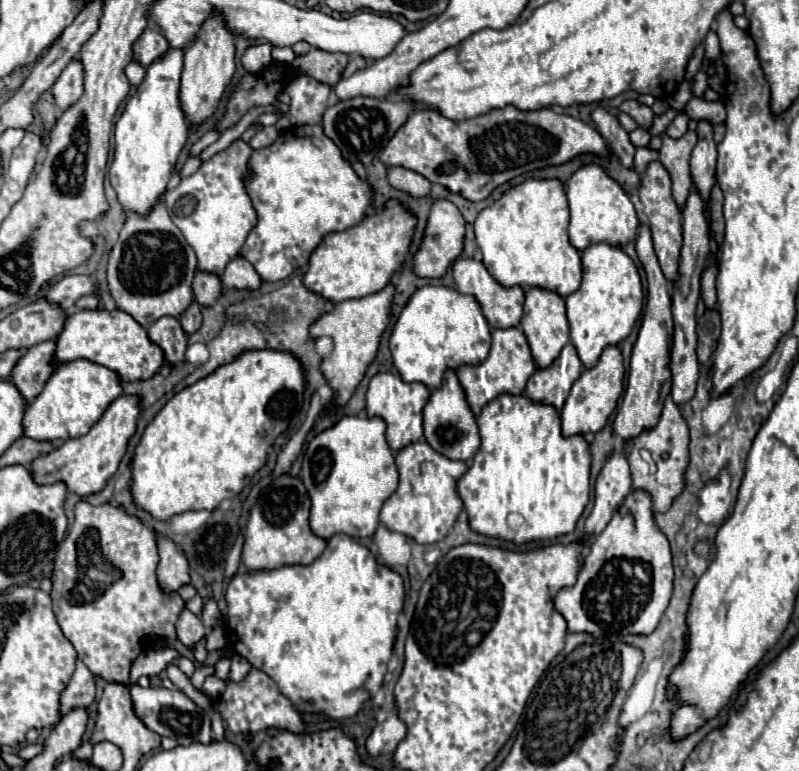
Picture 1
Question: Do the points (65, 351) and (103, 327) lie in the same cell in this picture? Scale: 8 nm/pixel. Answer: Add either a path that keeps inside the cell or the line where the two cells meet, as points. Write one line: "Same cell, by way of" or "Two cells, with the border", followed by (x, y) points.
Same cell, by way of (90, 347)

